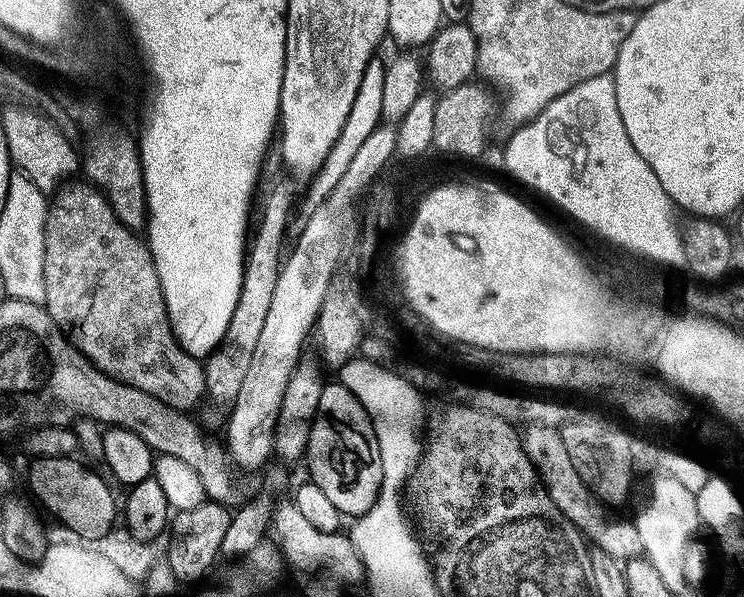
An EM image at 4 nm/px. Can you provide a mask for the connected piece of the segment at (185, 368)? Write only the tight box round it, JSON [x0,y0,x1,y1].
[43,182,205,412]

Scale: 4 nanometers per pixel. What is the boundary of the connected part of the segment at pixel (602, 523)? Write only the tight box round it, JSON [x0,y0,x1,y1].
[520,424,644,558]

